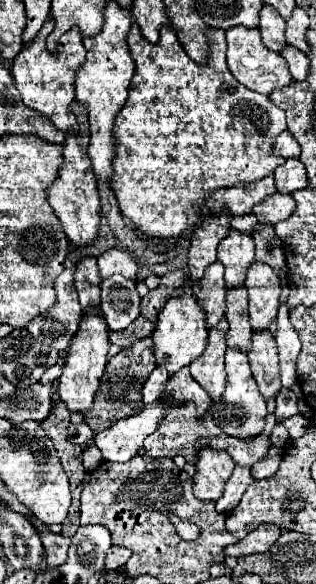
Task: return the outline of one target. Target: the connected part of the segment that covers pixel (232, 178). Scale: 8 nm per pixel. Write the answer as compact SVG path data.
M137 24L131 26L127 36L129 52L135 60L135 76L129 86L129 98L113 124L115 156L109 186L123 216L133 220L141 232L155 238L173 238L183 234L187 228L199 226L199 222L203 222L205 196L209 196L211 190L261 180L285 162L285 158L271 154L275 138L287 130L285 112L281 112L269 96L241 86L229 74L224 30L209 28L205 36L210 44L208 64L197 64L185 54L171 26L161 28L157 44L147 42Z

